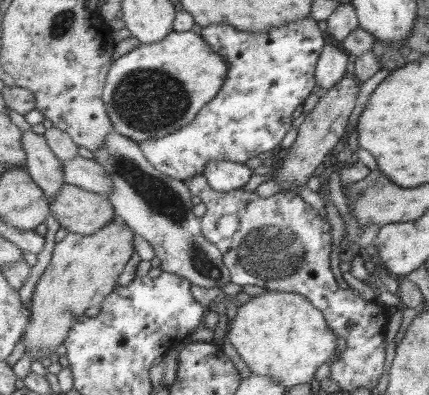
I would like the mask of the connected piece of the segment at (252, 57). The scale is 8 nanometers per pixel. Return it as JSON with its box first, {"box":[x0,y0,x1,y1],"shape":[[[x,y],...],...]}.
{"box":[139,16,325,182],"shape":[[[309,16],[255,33],[236,30],[228,25],[208,25],[201,27],[200,35],[226,63],[227,73],[220,90],[186,127],[176,130],[176,133],[139,143],[140,149],[156,171],[182,182],[200,176],[210,161],[246,164],[248,158],[272,151],[280,144],[291,128],[292,112],[295,107],[303,104],[315,85],[315,64],[325,37],[316,26],[316,21]]]}

